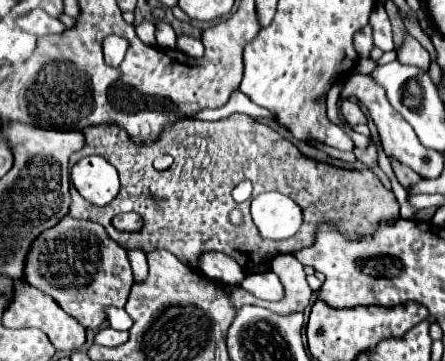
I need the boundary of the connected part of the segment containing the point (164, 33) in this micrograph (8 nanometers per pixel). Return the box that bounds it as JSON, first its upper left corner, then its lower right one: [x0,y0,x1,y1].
[157,22,177,48]

